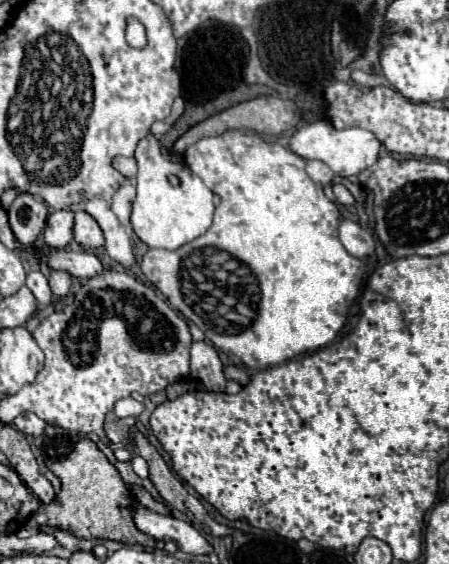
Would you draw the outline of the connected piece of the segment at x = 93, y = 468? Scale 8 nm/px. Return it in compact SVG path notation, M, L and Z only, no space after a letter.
M64 433L62 437L48 437L44 453L48 469L62 481L58 497L46 509L48 525L68 529L72 535L84 539L114 539L126 545L138 543L144 547L156 545L150 535L136 529L132 511L132 505L136 507L136 501L122 481L118 469L106 459L106 455L94 441L90 441L88 437L72 439Z

